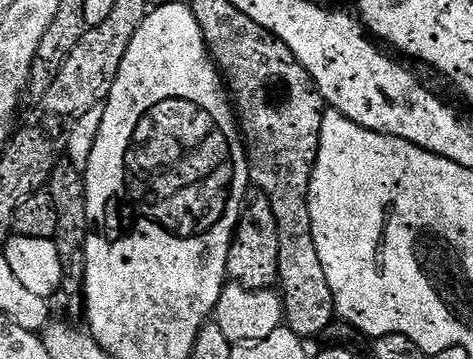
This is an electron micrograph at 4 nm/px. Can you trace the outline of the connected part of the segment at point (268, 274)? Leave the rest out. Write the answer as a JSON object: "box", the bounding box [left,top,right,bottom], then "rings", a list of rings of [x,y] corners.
{"box":[227,186,280,289],"rings":[[[251,186],[244,194],[242,213],[238,215],[234,241],[230,243],[228,250],[227,277],[245,288],[273,289],[278,284],[279,258],[280,242],[276,214],[272,214],[272,202],[268,202],[268,194],[264,194],[264,190]]]}

